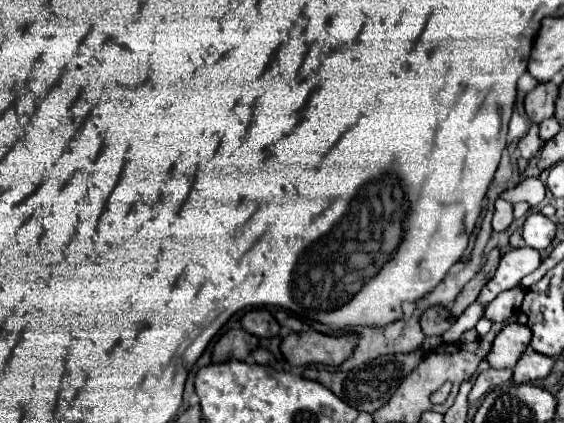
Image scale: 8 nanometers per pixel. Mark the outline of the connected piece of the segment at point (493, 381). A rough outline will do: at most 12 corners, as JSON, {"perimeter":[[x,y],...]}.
{"perimeter":[[510,369],[482,371],[474,381],[468,403],[474,405],[488,389],[512,379]]}

